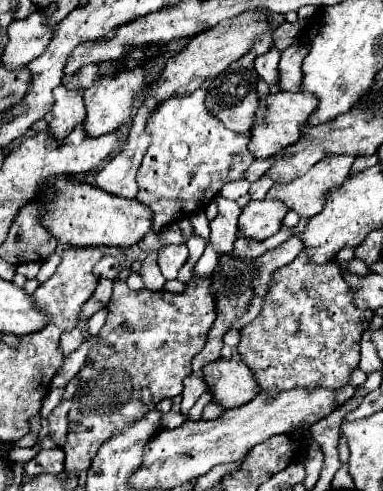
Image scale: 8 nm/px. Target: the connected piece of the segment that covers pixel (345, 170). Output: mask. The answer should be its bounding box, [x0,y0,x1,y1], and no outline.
[270,155,354,217]

